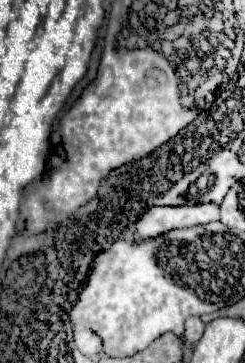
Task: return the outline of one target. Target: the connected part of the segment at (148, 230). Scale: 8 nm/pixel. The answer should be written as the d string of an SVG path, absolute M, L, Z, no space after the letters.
M213 202L195 206L151 206L141 212L135 230L141 238L155 238L171 228L197 226L219 220L219 206Z

